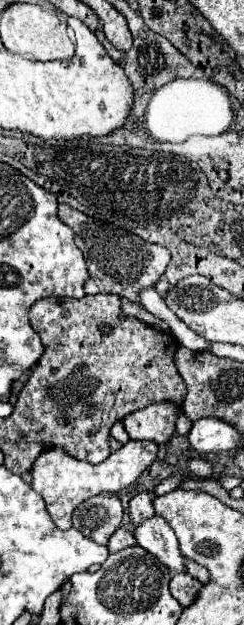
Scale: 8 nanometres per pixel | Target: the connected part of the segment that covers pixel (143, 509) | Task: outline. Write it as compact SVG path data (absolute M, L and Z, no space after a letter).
M141 492L135 498L131 498L129 514L131 514L133 526L139 526L139 524L143 524L143 520L147 516L153 516L155 510L153 510L153 504L151 504L151 496L147 492Z

